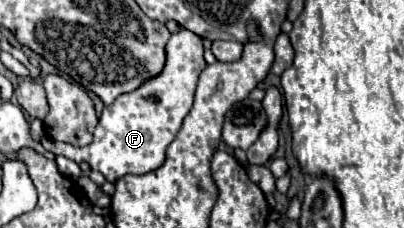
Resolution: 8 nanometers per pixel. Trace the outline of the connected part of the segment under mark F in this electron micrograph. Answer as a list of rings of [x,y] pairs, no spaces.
[[[180,26],[166,44],[166,66],[162,74],[144,82],[138,90],[118,96],[112,106],[106,106],[102,110],[100,122],[94,132],[94,142],[90,146],[76,148],[64,142],[54,142],[48,136],[42,136],[40,142],[56,156],[66,156],[78,164],[82,160],[88,162],[90,168],[102,172],[108,182],[116,182],[126,174],[152,172],[164,164],[166,146],[178,134],[186,110],[192,106],[198,76],[204,68],[206,62],[202,38]]]

